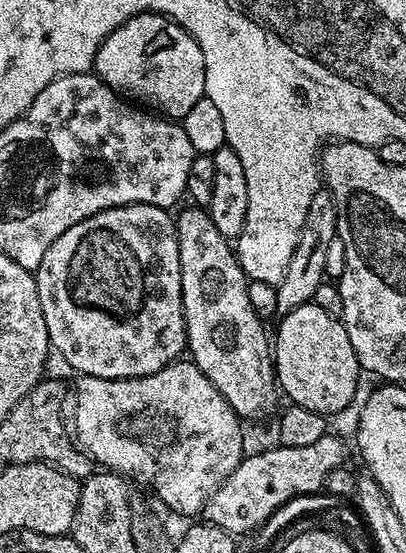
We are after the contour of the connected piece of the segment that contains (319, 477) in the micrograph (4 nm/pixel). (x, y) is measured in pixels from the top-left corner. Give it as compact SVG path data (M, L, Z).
M333 435L318 439L318 443L310 443L310 447L286 447L277 444L276 449L264 449L261 453L249 452L243 461L234 467L234 471L210 495L202 510L202 517L209 525L217 525L233 535L248 535L259 530L279 508L292 497L319 494L324 488L324 480L330 471L345 464L344 445Z

